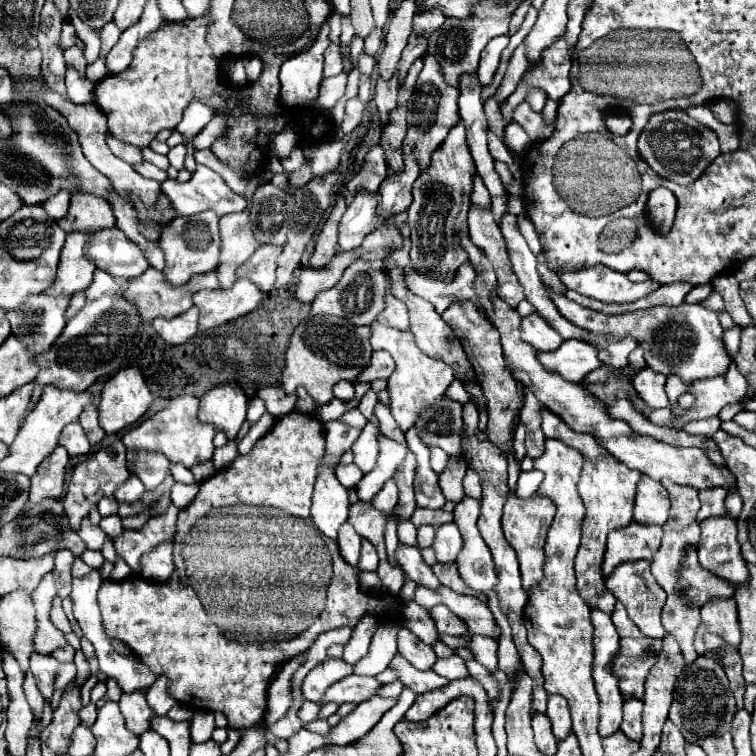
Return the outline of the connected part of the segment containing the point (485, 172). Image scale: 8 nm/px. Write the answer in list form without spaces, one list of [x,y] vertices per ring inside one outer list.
[[[465,74],[461,76],[459,80],[459,116],[461,120],[465,122],[465,128],[467,128],[467,144],[469,144],[469,152],[473,156],[473,162],[475,162],[475,170],[477,174],[483,178],[489,194],[491,194],[491,212],[495,216],[495,220],[499,222],[501,216],[505,214],[505,204],[507,204],[507,190],[503,188],[495,168],[493,168],[493,158],[489,156],[489,150],[487,150],[487,118],[485,118],[485,112],[483,112],[483,102],[481,102],[481,84],[477,80],[477,74]]]

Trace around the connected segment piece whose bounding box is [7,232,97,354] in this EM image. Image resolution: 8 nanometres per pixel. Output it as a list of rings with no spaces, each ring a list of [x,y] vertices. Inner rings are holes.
[[[71,232],[71,234],[67,234],[65,246],[61,250],[57,278],[55,278],[53,286],[47,288],[41,294],[31,296],[21,308],[7,312],[7,320],[11,324],[11,332],[15,336],[21,336],[27,342],[27,346],[31,348],[33,354],[49,350],[49,346],[55,342],[55,338],[65,328],[65,316],[63,314],[65,314],[65,308],[69,304],[71,294],[79,292],[79,290],[85,290],[93,282],[93,272],[95,272],[97,266],[85,256],[85,244],[87,242],[89,242],[89,232]],[[29,314],[37,314],[37,316],[29,316]]]

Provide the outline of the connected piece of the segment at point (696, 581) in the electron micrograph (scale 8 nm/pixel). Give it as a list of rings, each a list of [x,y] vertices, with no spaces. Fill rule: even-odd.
[[[689,548],[685,554],[685,560],[681,562],[681,578],[679,578],[679,590],[685,594],[689,604],[703,606],[711,598],[731,598],[735,594],[735,586],[729,584],[723,578],[717,578],[715,574],[709,574],[709,570],[701,568],[697,562],[695,548]]]

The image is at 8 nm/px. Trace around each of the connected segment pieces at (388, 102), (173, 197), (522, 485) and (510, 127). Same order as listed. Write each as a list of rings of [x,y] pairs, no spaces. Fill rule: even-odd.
[[[393,76],[391,80],[377,80],[375,84],[375,104],[379,108],[379,114],[381,114],[381,124],[387,122],[389,118],[389,112],[397,106],[397,76]]]
[[[199,166],[195,170],[195,174],[191,176],[191,180],[187,182],[177,182],[177,180],[171,180],[167,178],[163,184],[161,184],[161,190],[167,194],[167,198],[171,201],[171,206],[175,210],[177,216],[195,216],[197,212],[203,212],[203,210],[215,210],[217,216],[225,216],[225,214],[231,214],[231,212],[241,212],[247,208],[247,200],[239,194],[235,194],[227,184],[225,180],[213,172],[211,168],[207,166]]]
[[[539,470],[521,471],[516,486],[517,495],[522,499],[531,497],[538,490],[543,478],[544,475]]]
[[[509,122],[505,129],[504,142],[513,148],[519,156],[525,154],[531,146],[531,138],[527,136],[527,132],[517,124],[517,122]]]

